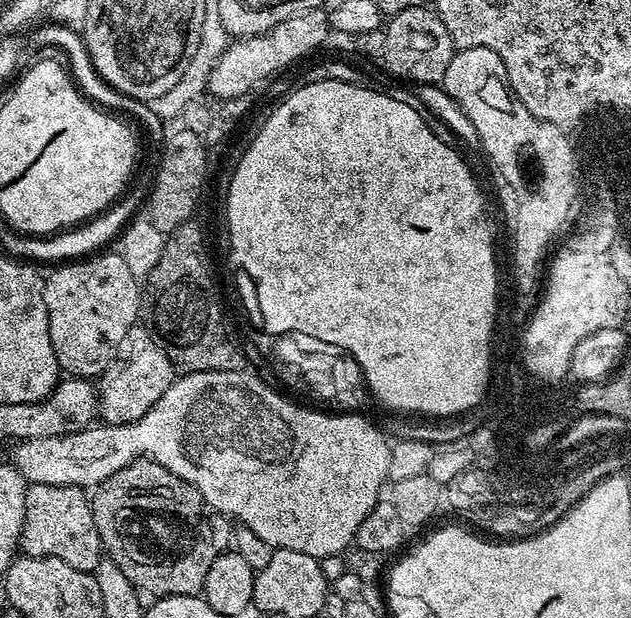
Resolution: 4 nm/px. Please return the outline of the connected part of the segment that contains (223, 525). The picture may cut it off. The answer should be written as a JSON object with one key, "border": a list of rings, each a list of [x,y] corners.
{"border":[[[139,458],[120,468],[120,472],[108,476],[108,480],[99,486],[93,487],[90,507],[108,558],[124,572],[135,591],[146,596],[154,594],[150,596],[155,599],[201,595],[204,580],[208,580],[208,568],[212,568],[212,560],[227,553],[232,542],[231,523],[217,510],[213,510],[204,496],[192,488],[192,484],[180,480],[168,472],[168,468],[156,464],[151,458]]]}

